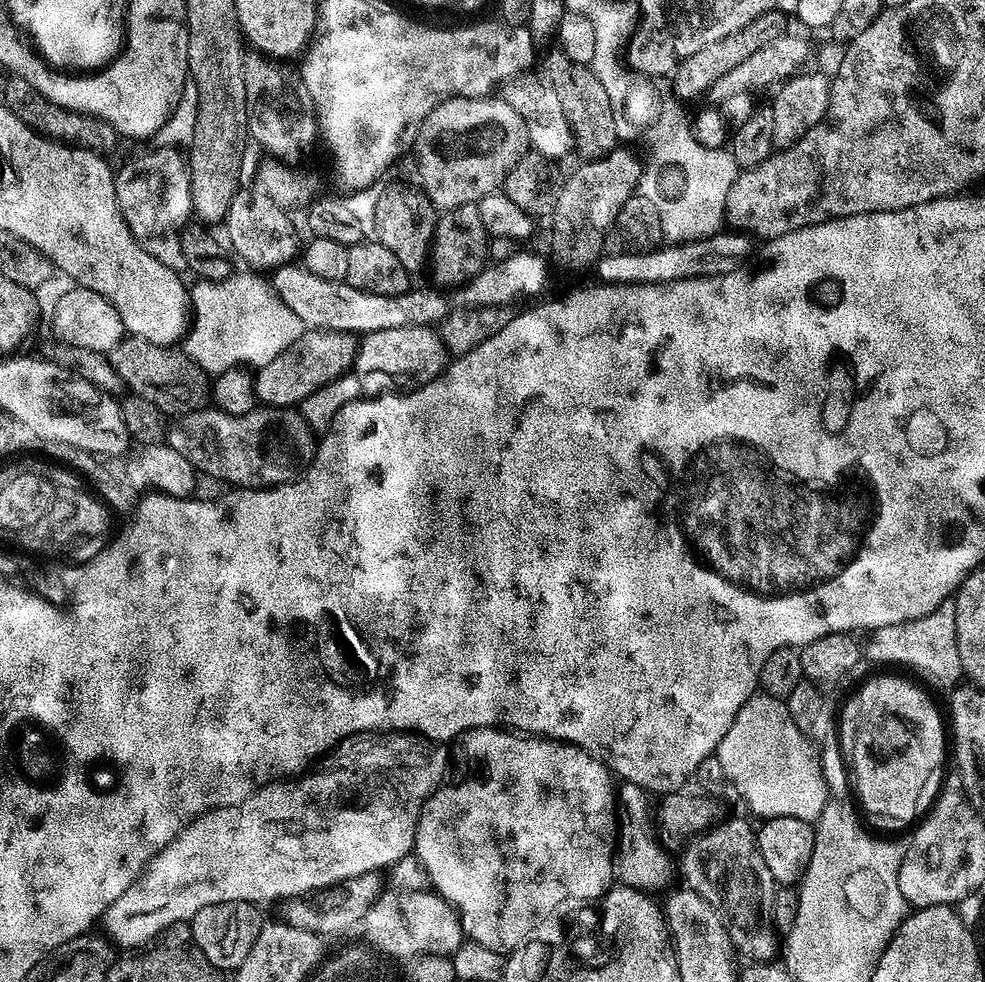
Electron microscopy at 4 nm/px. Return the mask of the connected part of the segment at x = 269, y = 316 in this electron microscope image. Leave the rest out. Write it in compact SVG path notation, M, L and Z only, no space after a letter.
M250 270L244 271L248 272L242 272L240 274L239 272L234 272L228 278L220 281L197 281L197 285L193 288L193 290L191 287L191 290L189 291L188 295L190 305L190 325L182 342L182 350L184 354L188 357L189 361L197 369L202 368L206 373L210 374L209 376L225 375L226 373L237 369L234 367L248 363L250 360L250 352L268 352L264 354L275 354L278 352L284 352L294 342L296 342L298 338L301 337L301 334L304 331L306 331L304 323L300 318L298 318L298 314L290 310L288 306L286 306L279 298L277 298L276 294L271 290L271 285L265 279L263 281L260 277L258 277L261 275L258 275L257 273L254 273Z

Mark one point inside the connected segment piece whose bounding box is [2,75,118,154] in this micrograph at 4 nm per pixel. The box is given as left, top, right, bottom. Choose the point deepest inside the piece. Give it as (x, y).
(80, 129)

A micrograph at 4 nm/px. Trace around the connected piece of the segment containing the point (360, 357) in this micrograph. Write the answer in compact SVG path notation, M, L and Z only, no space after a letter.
M402 326L394 330L363 333L358 340L354 371L361 393L365 397L375 398L385 393L400 394L430 383L444 371L449 360L450 354L444 349L435 327Z

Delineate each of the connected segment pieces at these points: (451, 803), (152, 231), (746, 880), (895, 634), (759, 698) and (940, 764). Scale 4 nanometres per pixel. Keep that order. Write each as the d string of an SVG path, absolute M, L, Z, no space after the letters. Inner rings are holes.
M472 728L469 732L457 736L451 748L452 756L456 759L456 780L442 785L441 788L433 787L423 797L424 805L416 816L416 824L414 823L414 855L419 861L427 883L433 884L431 887L435 894L455 909L459 917L461 933L469 941L480 943L492 951L508 954L532 936L528 931L528 924L532 924L532 916L536 916L536 908L545 912L548 904L554 904L559 909L556 900L560 900L564 892L580 892L580 902L584 902L584 892L588 892L588 888L592 888L592 892L597 892L600 897L603 897L613 883L614 852L610 847L610 840L604 837L603 824L610 820L609 813L614 808L614 783L612 784L614 776L599 760L594 759L588 752L573 747L572 744L517 734L500 728ZM576 872L580 872L580 888L576 888L576 880L572 880Z
M156 148L153 152L144 152L141 156L126 161L121 168L115 169L114 175L122 218L126 226L130 226L130 234L134 234L138 246L142 246L150 258L158 258L162 266L183 269L180 220L193 215L191 182L185 153L176 148Z
M728 820L717 828L710 828L693 835L683 845L684 857L681 858L680 864L678 860L678 872L684 875L683 883L687 887L693 888L699 896L706 898L706 902L710 902L710 906L728 931L728 937L733 945L737 949L740 947L746 955L752 956L748 958L755 958L760 962L767 961L771 957L768 955L772 952L772 940L766 933L760 932L759 926L756 925L756 916L762 915L763 912L765 915L766 910L771 909L772 895L776 893L778 885L772 879L766 862L762 862L762 854L756 845L753 825L748 825L744 820Z
M955 599L943 600L922 618L873 629L869 638L868 644L864 646L864 654L874 662L915 668L945 690L954 688L963 677L958 655Z
M757 694L738 710L730 730L726 730L726 738L722 738L714 754L721 760L727 783L733 789L736 787L737 794L754 815L764 820L793 816L815 822L830 802L816 748L794 726L794 718L790 718L787 703L781 697Z
M876 676L861 686L858 696L868 708L850 765L851 771L856 771L856 792L860 795L860 804L872 816L911 825L917 819L916 811L920 808L920 799L928 783L938 779L944 768L945 717L944 720L940 717L935 702L914 681L903 680L900 676Z

